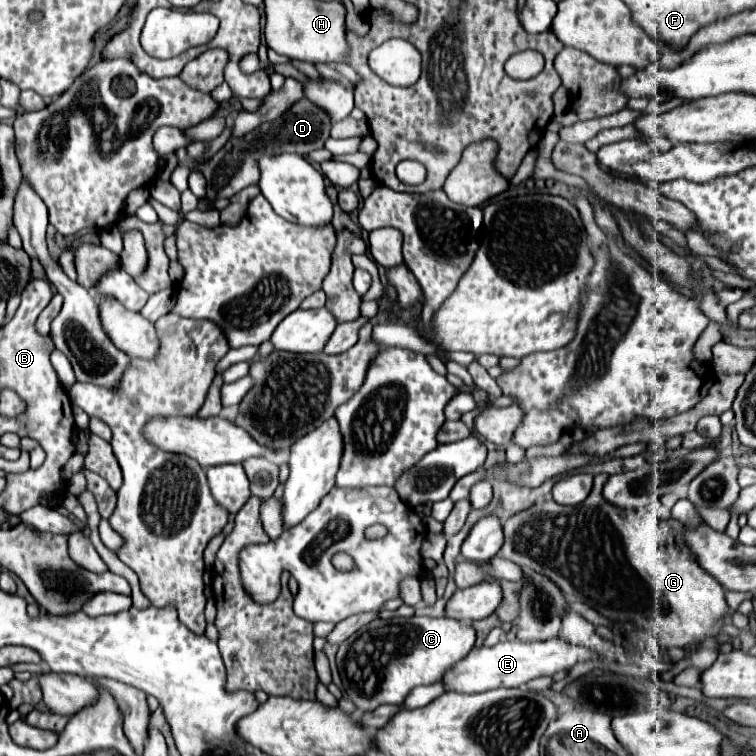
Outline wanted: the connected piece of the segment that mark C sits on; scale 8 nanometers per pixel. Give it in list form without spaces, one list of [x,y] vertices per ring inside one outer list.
[[[376,618],[338,648],[336,664],[344,694],[358,712],[372,712],[382,704],[402,704],[412,688],[440,682],[444,674],[472,650],[474,640],[474,628],[460,626],[454,618]]]

